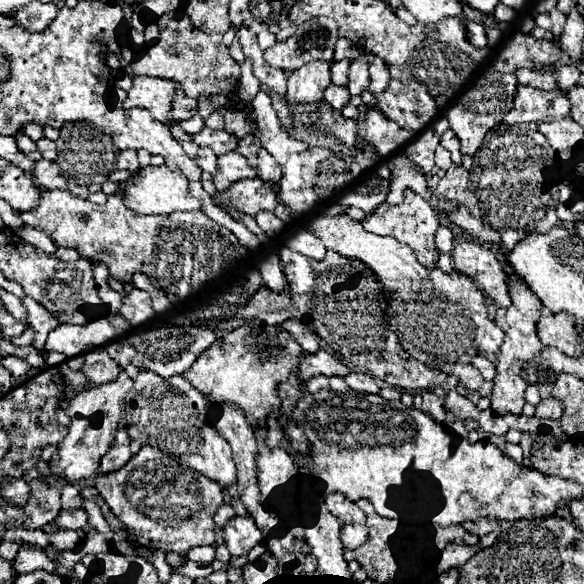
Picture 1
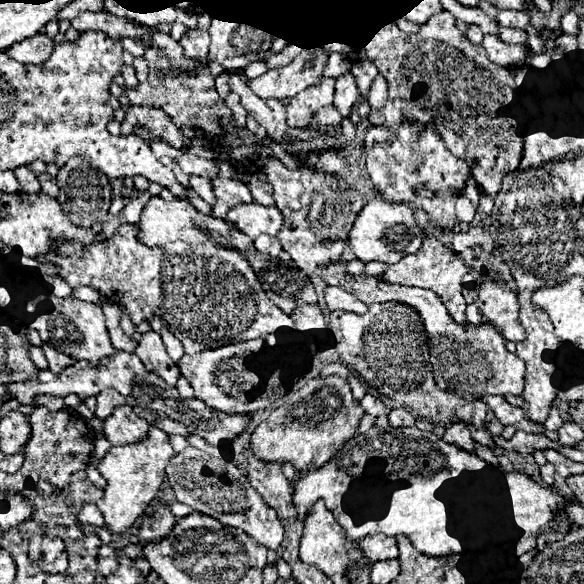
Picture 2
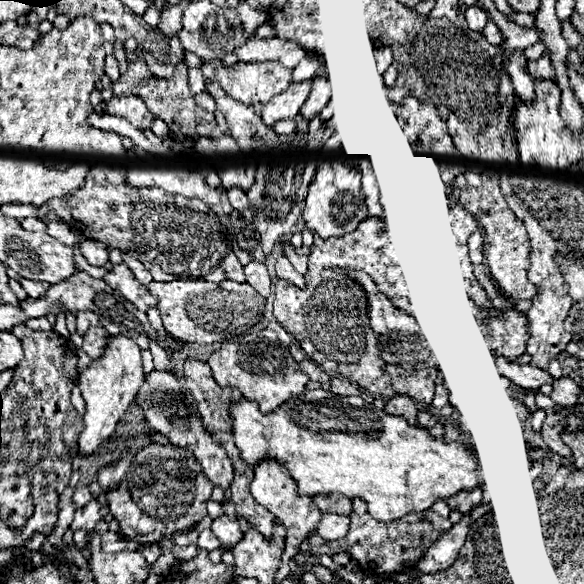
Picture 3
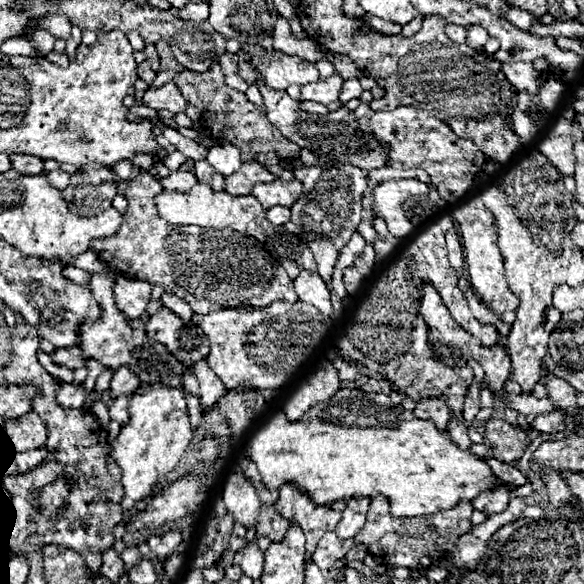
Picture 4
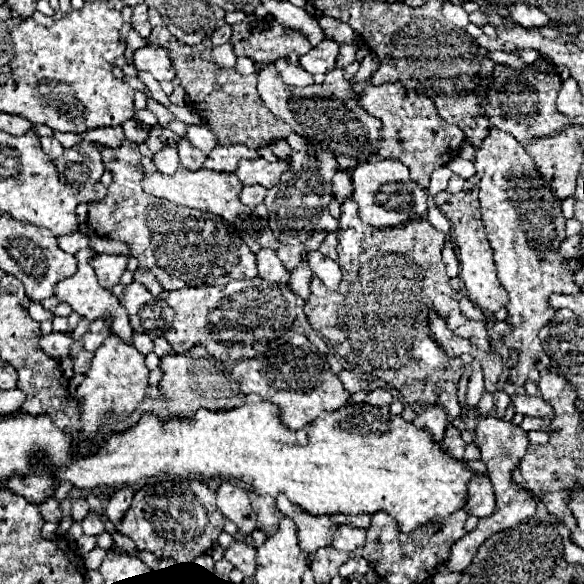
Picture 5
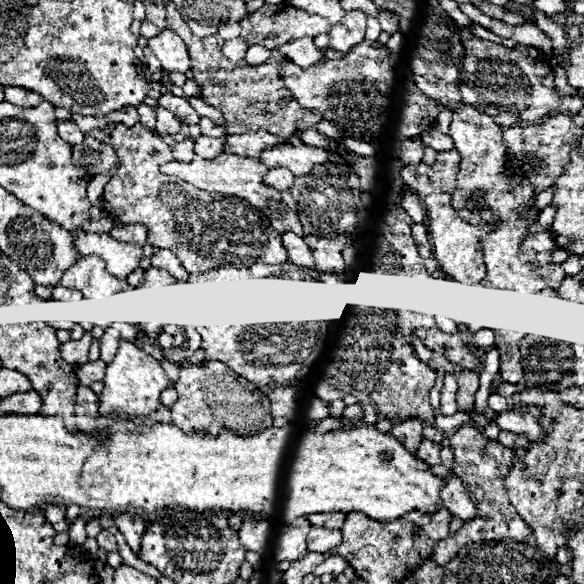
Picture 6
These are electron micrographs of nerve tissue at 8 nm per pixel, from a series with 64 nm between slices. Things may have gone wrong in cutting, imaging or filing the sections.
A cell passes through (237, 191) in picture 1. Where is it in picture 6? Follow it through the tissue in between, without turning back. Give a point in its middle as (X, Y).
(298, 160)

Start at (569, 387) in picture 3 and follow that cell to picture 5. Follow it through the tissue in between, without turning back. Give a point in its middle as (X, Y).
(530, 424)

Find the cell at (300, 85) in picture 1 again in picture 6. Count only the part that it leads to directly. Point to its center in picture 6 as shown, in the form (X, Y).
(344, 36)

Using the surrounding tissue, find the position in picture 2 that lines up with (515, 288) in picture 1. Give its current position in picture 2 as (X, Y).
(533, 325)

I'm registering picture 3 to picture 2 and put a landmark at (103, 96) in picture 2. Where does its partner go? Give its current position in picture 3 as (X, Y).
(82, 86)

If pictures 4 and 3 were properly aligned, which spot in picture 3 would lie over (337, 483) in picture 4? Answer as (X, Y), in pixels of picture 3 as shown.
(317, 482)

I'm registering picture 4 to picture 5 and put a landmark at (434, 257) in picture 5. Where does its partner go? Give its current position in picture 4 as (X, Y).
(437, 246)

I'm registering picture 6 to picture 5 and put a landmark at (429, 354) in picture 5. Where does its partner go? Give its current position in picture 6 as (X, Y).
(406, 366)

